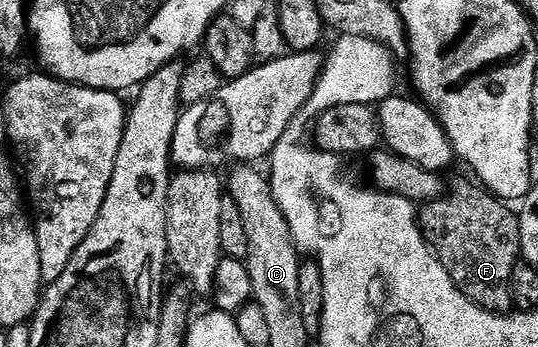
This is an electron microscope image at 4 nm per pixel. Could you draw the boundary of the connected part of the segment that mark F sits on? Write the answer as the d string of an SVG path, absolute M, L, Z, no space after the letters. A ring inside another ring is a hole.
M469 181L455 182L445 196L420 206L421 234L460 293L489 313L509 315L514 312L512 273L522 260L519 216L501 198Z

